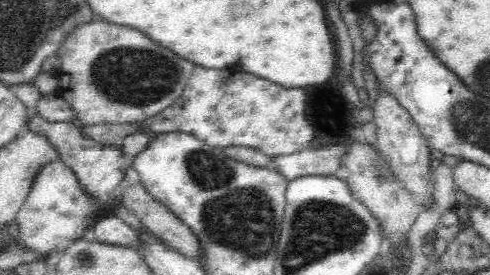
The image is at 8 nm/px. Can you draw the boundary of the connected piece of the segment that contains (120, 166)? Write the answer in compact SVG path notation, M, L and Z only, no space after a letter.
M36 114L31 116L28 129L45 134L53 146L58 148L60 160L74 170L80 183L84 185L84 189L96 197L104 198L110 194L125 176L124 172L128 170L128 166L131 165L131 159L124 154L123 144L99 142L87 136L83 132L83 127L78 128L66 122L46 122Z

